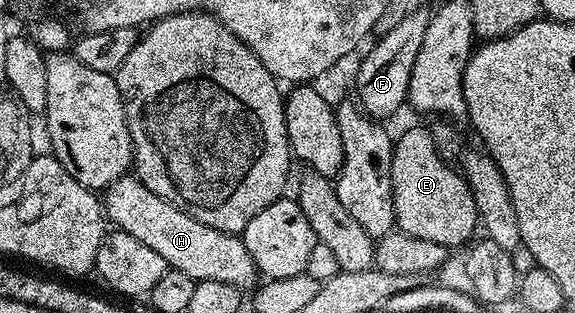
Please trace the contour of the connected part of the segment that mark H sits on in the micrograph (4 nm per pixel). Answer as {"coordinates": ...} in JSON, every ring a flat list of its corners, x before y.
{"coordinates":[[125,176,109,186,103,191,102,205,107,221,115,229,134,236,134,240,142,240,146,248,154,248,154,252,162,256,165,267,186,272,186,276,195,278,197,282,218,280,241,292,247,291,247,286,257,285,258,271,250,252,246,252,243,237,215,230,194,220,194,216,150,192,139,178]]}

